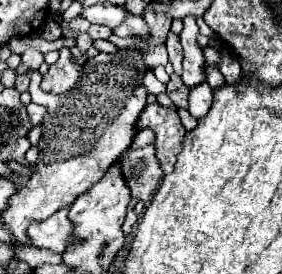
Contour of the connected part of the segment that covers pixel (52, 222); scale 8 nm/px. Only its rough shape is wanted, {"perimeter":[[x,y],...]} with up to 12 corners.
{"perimeter":[[69,208],[31,224],[37,248],[63,254],[73,240]]}

